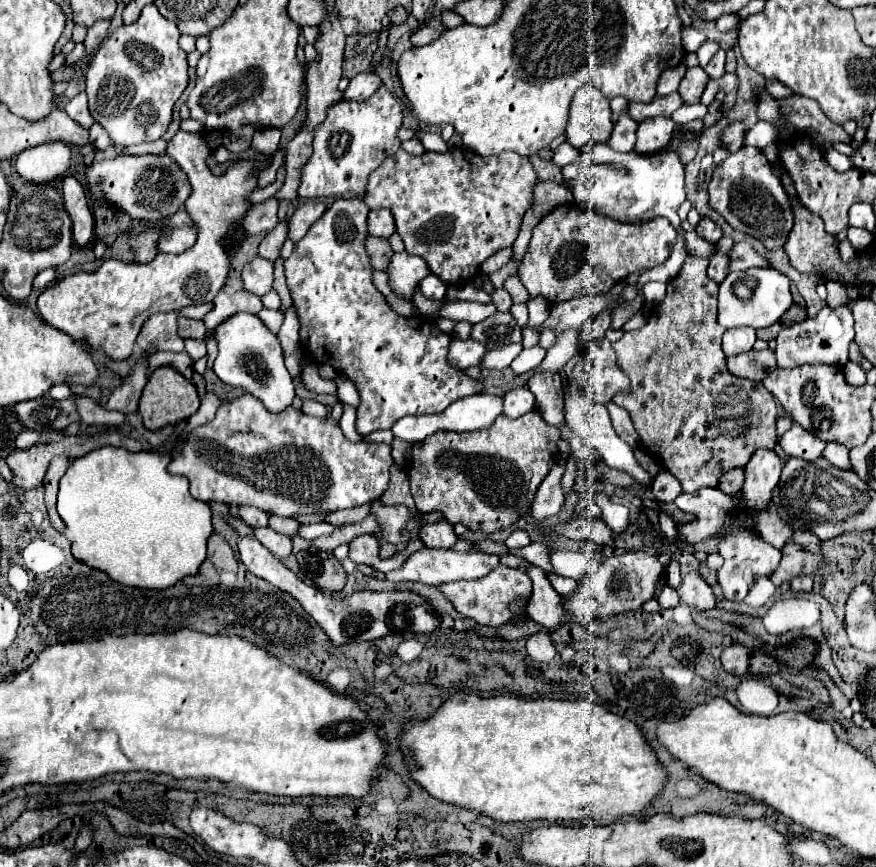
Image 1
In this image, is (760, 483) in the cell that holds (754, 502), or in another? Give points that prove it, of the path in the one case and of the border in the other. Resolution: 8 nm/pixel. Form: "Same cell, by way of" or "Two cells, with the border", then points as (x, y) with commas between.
Same cell, by way of (755, 493)

